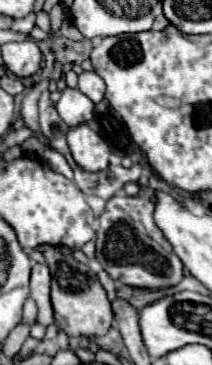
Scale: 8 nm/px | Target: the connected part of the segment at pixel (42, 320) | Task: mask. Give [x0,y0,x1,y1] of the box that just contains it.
[31,264,55,326]

